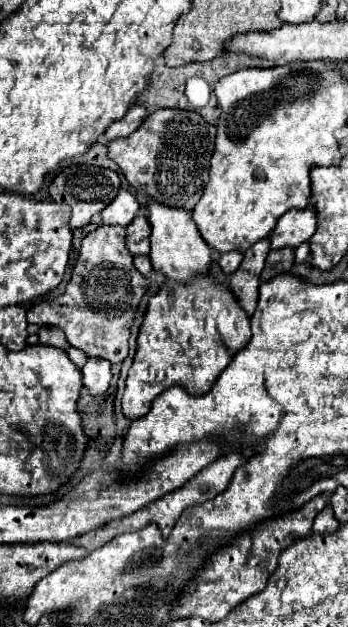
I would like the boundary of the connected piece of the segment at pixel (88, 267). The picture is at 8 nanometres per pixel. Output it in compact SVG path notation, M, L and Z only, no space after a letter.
M101 225L81 243L79 259L73 267L73 277L65 295L41 301L27 311L27 321L37 325L55 325L65 331L67 341L85 351L87 357L103 357L119 363L127 357L127 339L135 311L149 279L133 267L133 255L125 249L125 229L119 225Z

